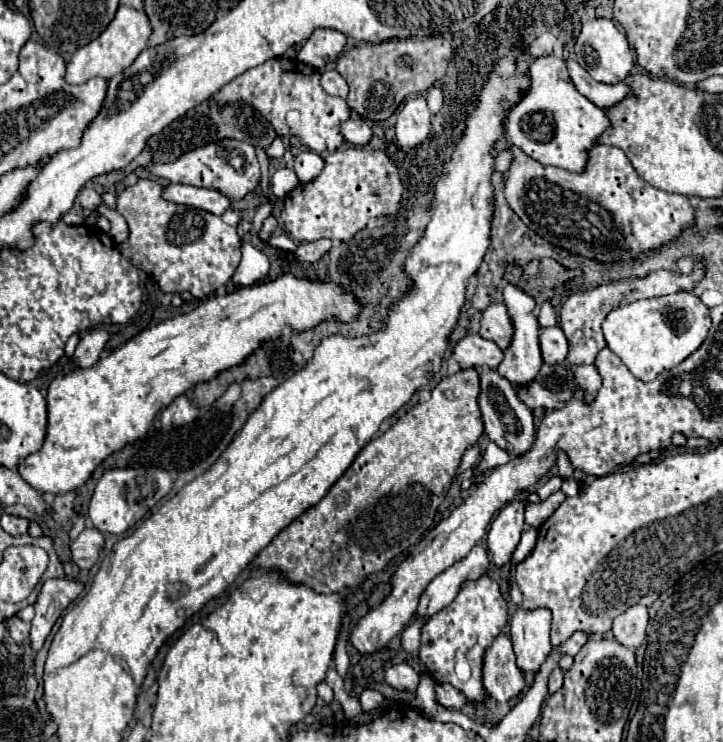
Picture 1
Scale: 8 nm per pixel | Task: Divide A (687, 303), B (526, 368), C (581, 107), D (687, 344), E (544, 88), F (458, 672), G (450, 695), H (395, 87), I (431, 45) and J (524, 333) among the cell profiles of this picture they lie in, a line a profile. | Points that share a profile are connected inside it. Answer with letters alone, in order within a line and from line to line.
A D
B J
C E
F
G
H I

